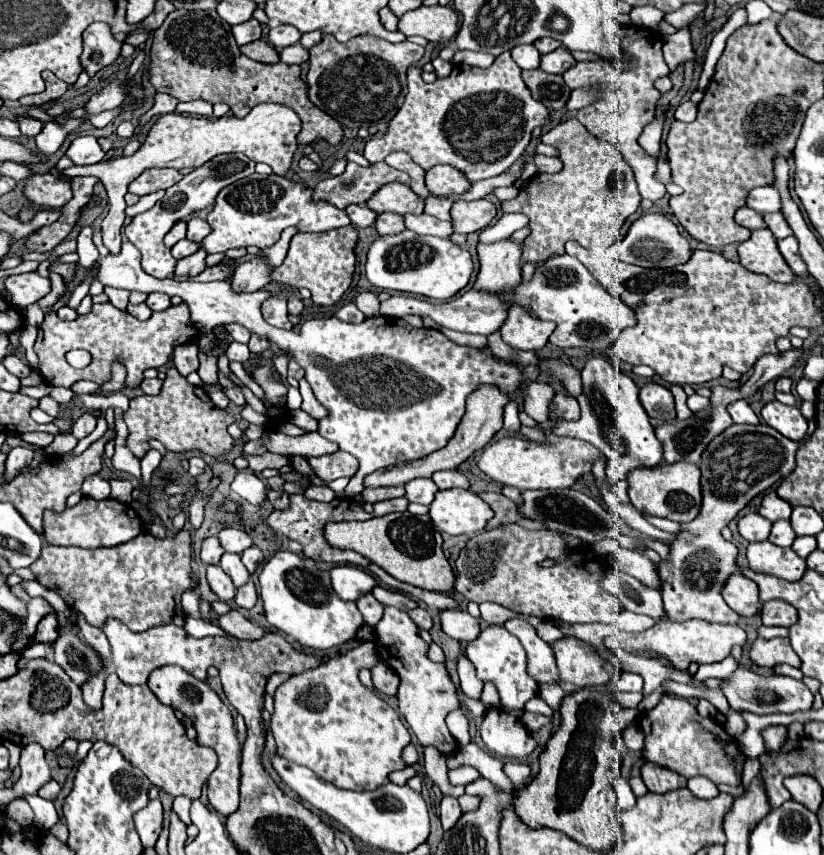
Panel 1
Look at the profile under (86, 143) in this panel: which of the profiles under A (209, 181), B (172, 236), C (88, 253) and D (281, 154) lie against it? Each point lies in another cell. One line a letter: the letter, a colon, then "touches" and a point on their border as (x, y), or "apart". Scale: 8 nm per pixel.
A: apart
B: apart
C: apart
D: touches (88, 164)

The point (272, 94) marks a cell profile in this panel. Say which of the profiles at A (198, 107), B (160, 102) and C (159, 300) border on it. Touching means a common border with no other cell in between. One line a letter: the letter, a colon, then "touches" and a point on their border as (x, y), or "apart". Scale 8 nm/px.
A: touches (198, 99)
B: touches (170, 95)
C: apart

